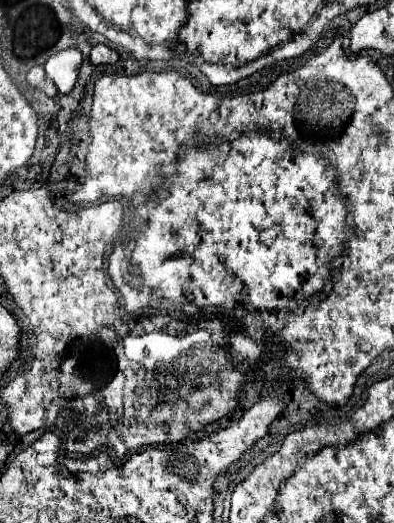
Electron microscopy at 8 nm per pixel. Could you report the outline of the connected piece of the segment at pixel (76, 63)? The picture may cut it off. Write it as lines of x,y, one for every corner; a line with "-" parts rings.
65,49
55,53
47,63
45,63
45,73
47,79
51,79
61,95
71,93
71,89
77,83
77,73
83,63
83,55
79,49

